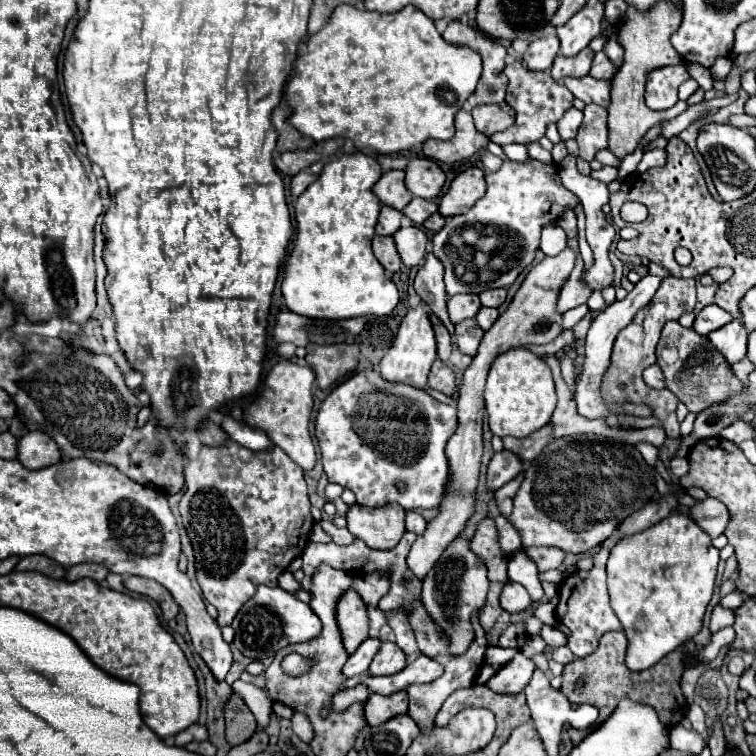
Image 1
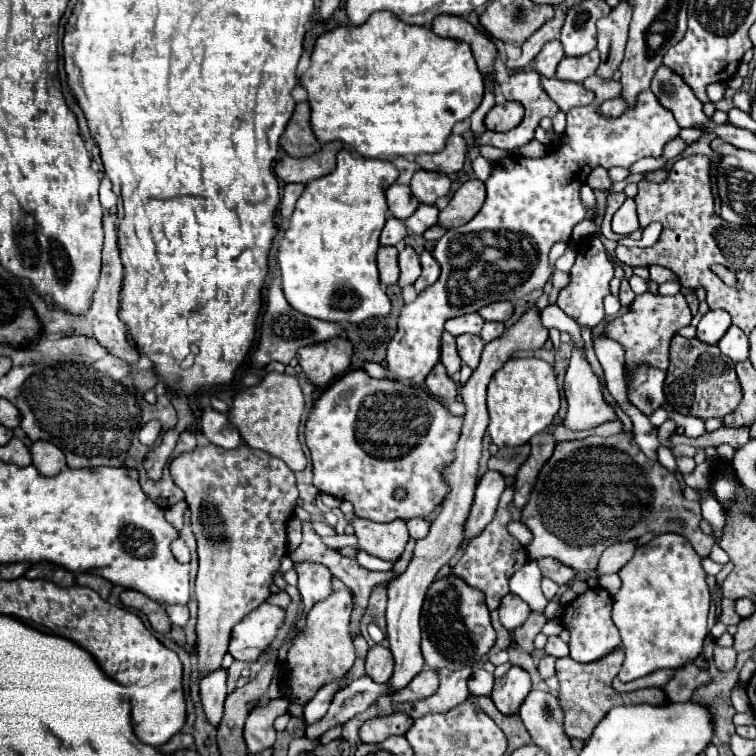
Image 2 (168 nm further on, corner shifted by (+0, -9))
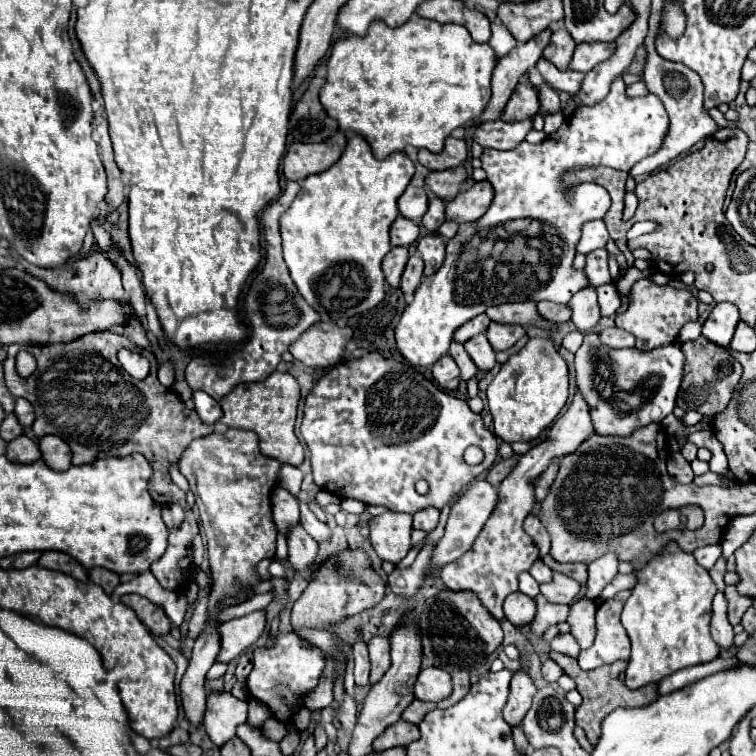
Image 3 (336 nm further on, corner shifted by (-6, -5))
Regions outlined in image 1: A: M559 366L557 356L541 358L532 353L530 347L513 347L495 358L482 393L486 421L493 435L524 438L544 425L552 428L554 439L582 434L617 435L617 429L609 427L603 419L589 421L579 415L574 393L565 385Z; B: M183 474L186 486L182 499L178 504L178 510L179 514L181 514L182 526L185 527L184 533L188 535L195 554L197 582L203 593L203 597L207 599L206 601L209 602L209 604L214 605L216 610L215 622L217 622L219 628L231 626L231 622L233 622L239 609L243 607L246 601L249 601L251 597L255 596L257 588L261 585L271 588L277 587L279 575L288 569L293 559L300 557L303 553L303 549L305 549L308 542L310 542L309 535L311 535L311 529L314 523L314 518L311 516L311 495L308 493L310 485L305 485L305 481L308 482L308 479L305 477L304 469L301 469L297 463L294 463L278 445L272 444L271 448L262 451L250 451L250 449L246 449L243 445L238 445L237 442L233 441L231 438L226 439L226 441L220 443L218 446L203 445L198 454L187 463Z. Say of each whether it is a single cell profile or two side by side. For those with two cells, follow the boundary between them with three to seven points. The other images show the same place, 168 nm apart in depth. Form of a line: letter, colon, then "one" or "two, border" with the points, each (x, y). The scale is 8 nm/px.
A: two, border (542, 358), (550, 369), (557, 398), (548, 424)
B: one

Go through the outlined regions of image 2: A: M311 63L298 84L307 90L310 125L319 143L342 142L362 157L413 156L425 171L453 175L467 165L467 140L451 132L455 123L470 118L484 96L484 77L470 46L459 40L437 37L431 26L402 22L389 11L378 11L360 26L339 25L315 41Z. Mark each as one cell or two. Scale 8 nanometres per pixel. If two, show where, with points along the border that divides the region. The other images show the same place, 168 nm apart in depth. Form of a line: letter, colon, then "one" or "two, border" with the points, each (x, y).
A: two, border (452, 133), (448, 136), (444, 147), (440, 151), (421, 154)

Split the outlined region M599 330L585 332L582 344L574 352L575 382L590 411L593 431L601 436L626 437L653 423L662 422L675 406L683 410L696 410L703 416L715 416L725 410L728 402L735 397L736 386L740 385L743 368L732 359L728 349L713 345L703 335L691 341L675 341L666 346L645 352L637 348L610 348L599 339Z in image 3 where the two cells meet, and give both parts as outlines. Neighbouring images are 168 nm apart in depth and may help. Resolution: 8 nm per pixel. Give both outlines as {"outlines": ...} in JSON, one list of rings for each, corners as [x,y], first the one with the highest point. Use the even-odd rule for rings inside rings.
{"outlines":[[[[599,330],[585,332],[582,344],[574,352],[575,382],[590,411],[593,431],[601,436],[626,437],[653,423],[662,422],[676,406],[676,399],[684,376],[685,355],[679,341],[645,352],[637,348],[610,348],[599,339]]],[[[703,335],[691,341],[680,343],[681,351],[685,355],[684,376],[676,406],[683,410],[696,410],[703,416],[715,416],[725,410],[728,402],[735,397],[736,386],[740,385],[743,368],[740,362],[732,359],[728,349],[713,345]]]]}

